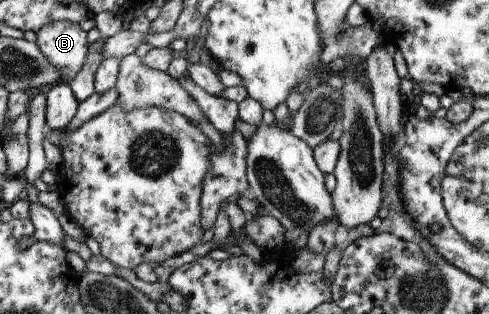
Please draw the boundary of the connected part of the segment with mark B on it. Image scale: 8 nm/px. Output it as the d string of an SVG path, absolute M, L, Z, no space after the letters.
M48 22L35 33L35 45L52 62L62 70L64 82L69 82L82 68L87 55L88 43L86 33L72 22Z

